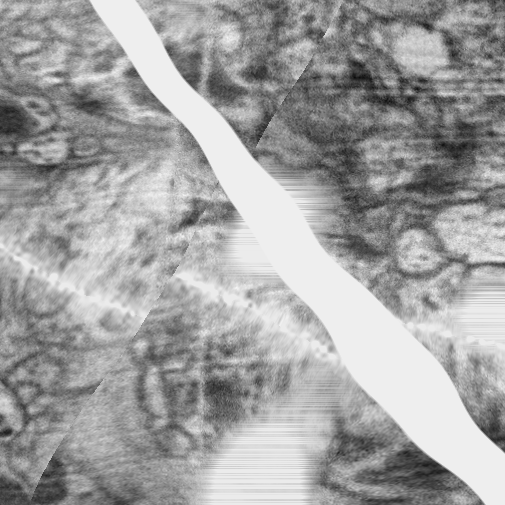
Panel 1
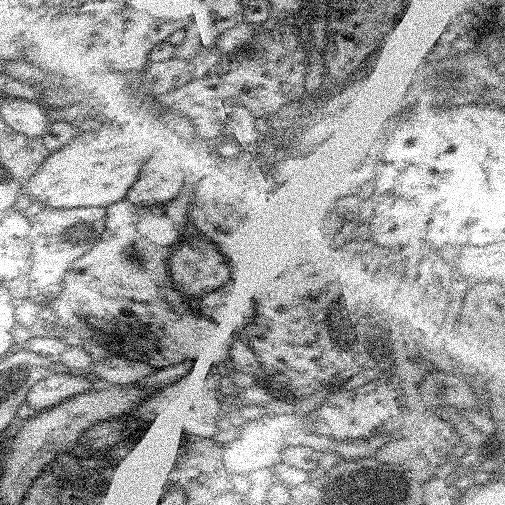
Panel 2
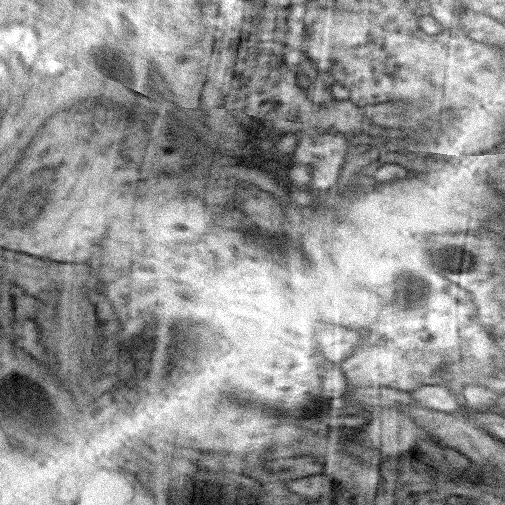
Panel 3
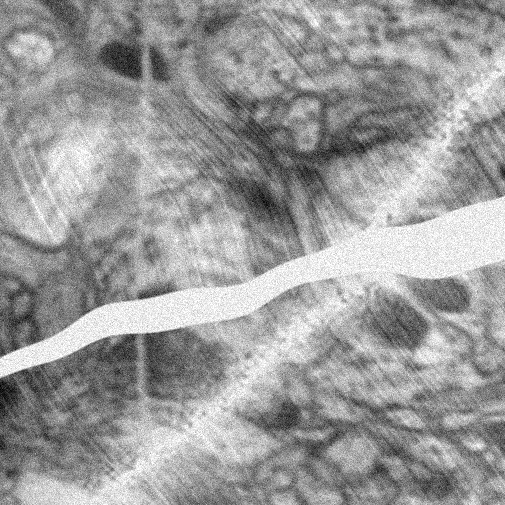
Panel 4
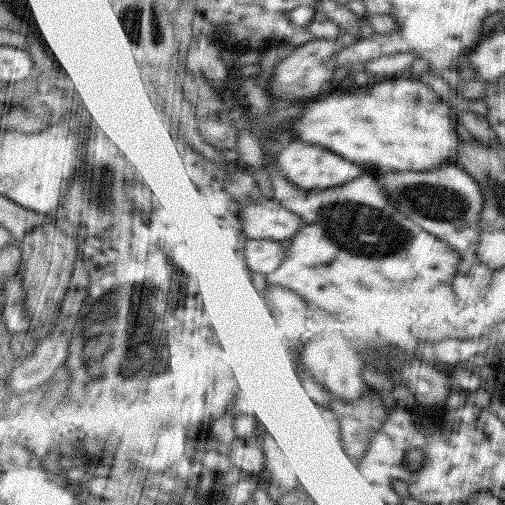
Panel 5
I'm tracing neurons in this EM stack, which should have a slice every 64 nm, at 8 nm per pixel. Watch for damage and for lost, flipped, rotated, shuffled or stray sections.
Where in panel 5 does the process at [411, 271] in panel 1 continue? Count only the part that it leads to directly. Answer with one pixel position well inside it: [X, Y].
[318, 169]

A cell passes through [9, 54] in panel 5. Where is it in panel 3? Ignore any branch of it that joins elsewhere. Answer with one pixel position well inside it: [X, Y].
[19, 43]

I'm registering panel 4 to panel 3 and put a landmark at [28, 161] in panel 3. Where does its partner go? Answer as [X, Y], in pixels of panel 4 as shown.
[22, 135]

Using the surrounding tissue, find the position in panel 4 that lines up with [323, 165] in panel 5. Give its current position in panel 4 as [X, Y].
[342, 231]

